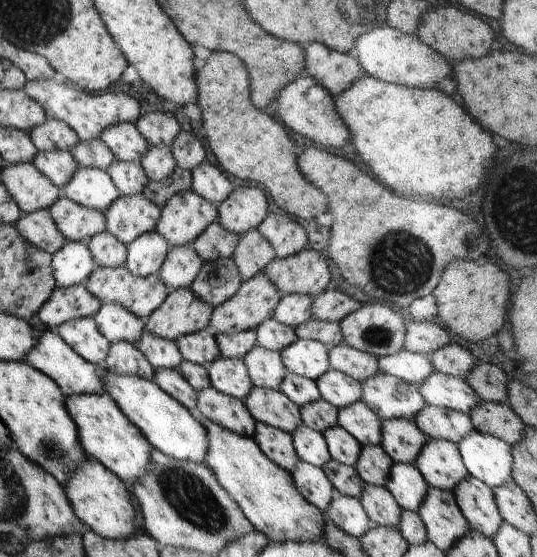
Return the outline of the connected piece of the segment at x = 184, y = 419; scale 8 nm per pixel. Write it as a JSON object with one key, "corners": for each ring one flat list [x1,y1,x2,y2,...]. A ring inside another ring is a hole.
{"corners":[[107,371,104,391,114,399,126,418,138,427,153,448,178,460,204,463,208,441,202,423,198,422,184,405,166,394,154,380]]}

